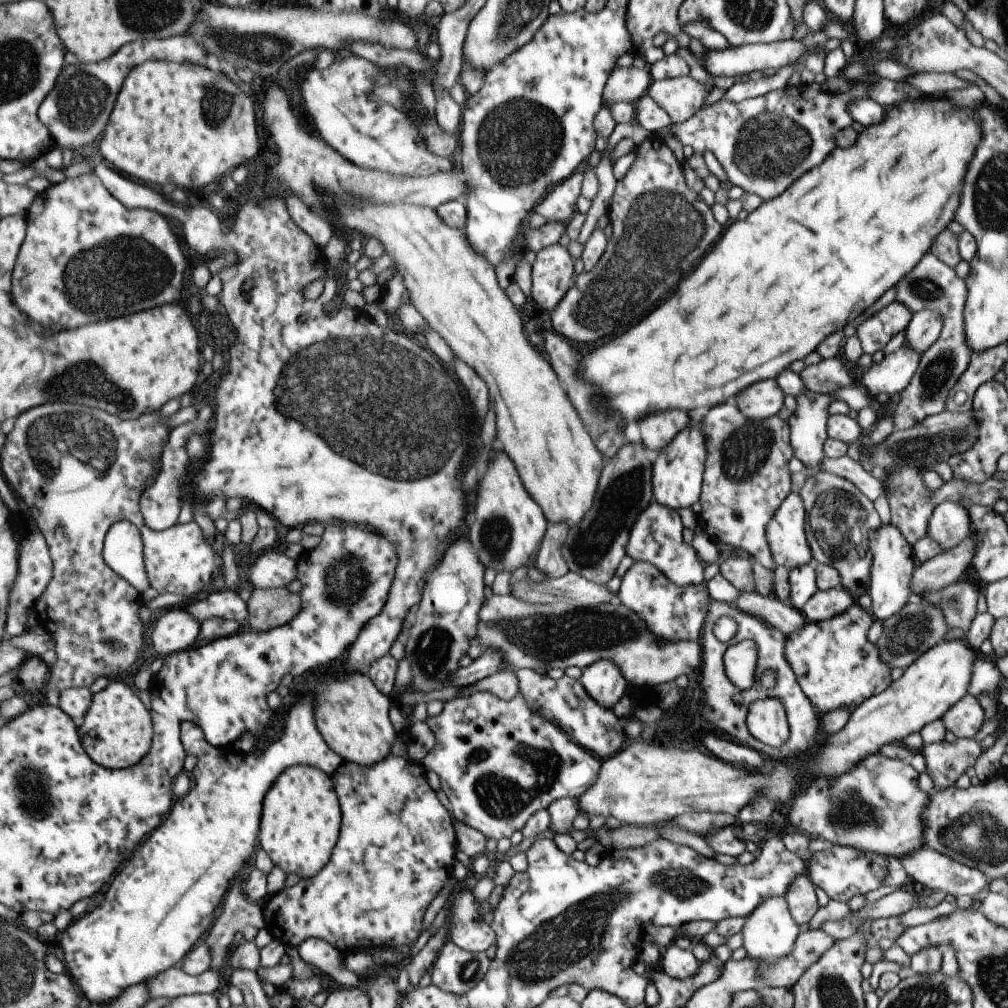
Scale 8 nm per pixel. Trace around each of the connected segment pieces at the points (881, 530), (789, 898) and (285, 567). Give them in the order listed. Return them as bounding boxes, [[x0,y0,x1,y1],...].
[[867,524,915,622],[783,875,820,925],[249,552,298,589]]

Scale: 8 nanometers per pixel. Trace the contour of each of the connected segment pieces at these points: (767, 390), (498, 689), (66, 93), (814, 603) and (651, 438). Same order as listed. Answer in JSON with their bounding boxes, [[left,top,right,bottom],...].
[[735,379,784,420],[458,666,517,700],[39,35,209,154],[799,586,853,622],[637,410,689,452]]

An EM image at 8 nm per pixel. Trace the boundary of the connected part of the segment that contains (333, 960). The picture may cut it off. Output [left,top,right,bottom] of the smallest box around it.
[298,938,360,987]

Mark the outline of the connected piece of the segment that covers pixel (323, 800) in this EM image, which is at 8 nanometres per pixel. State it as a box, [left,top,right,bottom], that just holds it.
[261,766,341,878]

